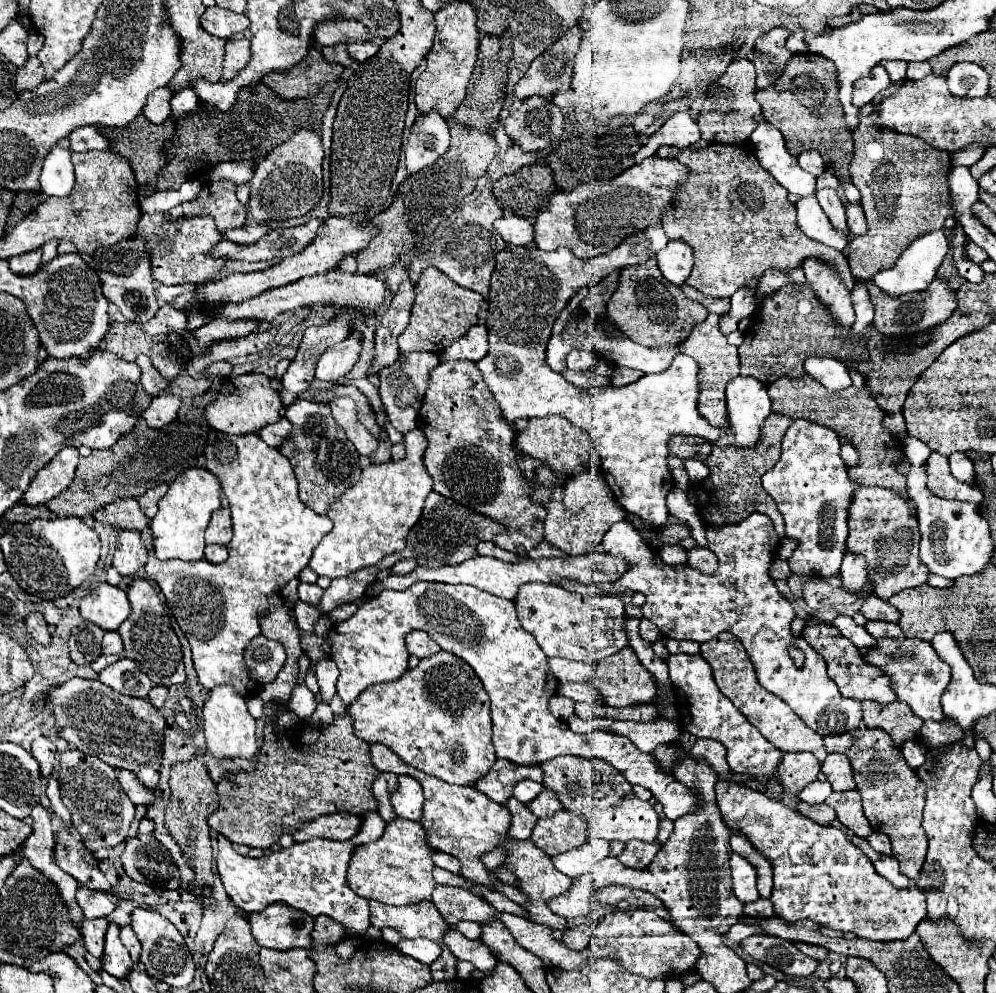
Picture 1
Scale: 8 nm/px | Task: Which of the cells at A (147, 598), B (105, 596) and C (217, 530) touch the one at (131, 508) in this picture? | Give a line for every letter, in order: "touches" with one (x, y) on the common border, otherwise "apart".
A: apart
B: apart
C: apart

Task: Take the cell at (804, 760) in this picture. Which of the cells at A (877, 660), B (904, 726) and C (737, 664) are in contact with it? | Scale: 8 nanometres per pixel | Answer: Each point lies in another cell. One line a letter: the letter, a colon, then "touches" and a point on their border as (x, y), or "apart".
A: apart
B: apart
C: touches (811, 753)

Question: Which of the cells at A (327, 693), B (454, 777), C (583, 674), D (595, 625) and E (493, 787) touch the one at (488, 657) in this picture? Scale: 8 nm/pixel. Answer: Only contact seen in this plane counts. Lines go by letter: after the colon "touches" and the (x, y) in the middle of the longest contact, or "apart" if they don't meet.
A: touches (338, 672)
B: touches (485, 692)
C: touches (551, 671)
D: touches (528, 632)
E: touches (508, 760)

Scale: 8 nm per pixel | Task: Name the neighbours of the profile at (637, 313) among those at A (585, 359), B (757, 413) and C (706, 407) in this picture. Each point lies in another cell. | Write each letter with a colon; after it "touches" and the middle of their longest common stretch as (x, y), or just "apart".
A: apart
B: touches (634, 340)
C: touches (692, 330)

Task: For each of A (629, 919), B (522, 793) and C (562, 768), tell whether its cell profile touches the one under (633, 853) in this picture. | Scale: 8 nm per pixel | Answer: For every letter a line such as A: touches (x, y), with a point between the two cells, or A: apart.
A: apart
B: apart
C: touches (641, 840)

